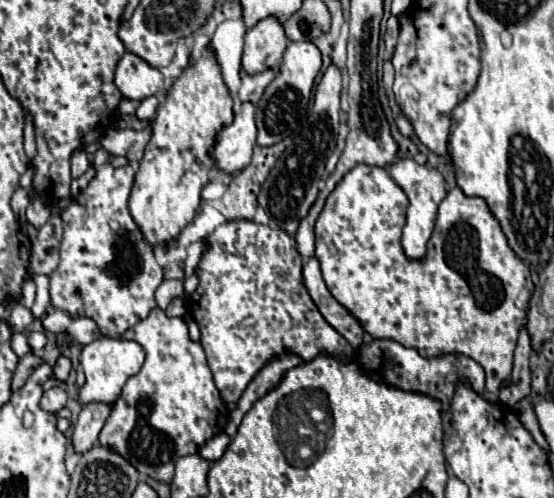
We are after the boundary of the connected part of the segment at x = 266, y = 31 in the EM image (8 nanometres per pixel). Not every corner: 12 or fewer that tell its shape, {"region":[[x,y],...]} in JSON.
{"region":[[263,19],[245,35],[247,75],[281,63],[283,27]]}

